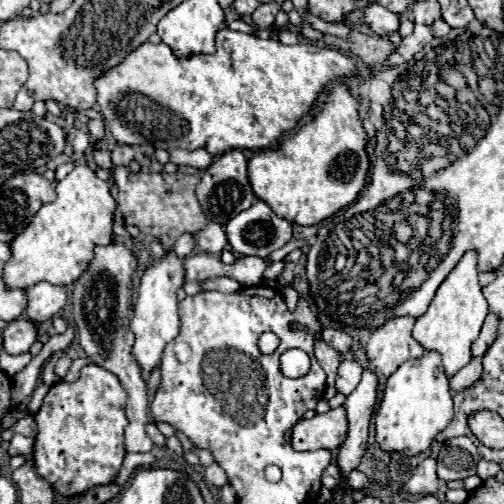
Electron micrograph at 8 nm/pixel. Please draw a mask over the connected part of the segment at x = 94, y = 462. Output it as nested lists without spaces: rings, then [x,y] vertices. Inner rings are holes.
[[[96,364],[84,366],[76,382],[52,384],[50,392],[44,398],[42,408],[34,414],[34,420],[38,424],[38,436],[34,442],[36,472],[42,478],[46,478],[52,484],[52,488],[62,492],[64,496],[76,496],[100,484],[112,484],[126,454],[124,450],[124,428],[128,424],[124,416],[126,398],[128,396],[124,396],[124,388],[120,388],[120,380],[116,380],[112,372]]]

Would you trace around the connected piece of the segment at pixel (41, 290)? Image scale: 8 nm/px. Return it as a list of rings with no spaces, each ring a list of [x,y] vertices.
[[[38,282],[26,290],[28,294],[28,308],[26,316],[32,322],[44,322],[52,318],[58,310],[64,308],[68,294],[64,286],[48,284],[48,282]]]

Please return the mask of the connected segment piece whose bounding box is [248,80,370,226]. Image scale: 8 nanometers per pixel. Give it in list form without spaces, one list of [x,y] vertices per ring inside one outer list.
[[[336,80],[326,94],[322,110],[294,136],[284,136],[278,146],[256,152],[248,160],[248,174],[254,194],[264,200],[280,218],[310,226],[352,204],[362,192],[370,168],[366,152],[368,136],[360,118],[360,98]]]

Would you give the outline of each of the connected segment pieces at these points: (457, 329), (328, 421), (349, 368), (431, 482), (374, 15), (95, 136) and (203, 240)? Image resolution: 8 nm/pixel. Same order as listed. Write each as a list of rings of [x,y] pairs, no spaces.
[[[470,250],[462,256],[458,266],[448,274],[448,278],[440,284],[434,300],[428,310],[416,320],[412,336],[426,348],[442,354],[442,362],[448,376],[454,376],[462,366],[472,360],[470,344],[480,334],[484,318],[488,314],[488,302],[482,296],[482,286],[478,282],[478,252]]]
[[[334,408],[326,414],[316,414],[310,420],[300,420],[292,430],[294,450],[320,450],[340,448],[348,436],[346,408]]]
[[[342,360],[336,376],[336,390],[348,396],[358,386],[360,376],[362,376],[362,366],[356,360]]]
[[[424,458],[424,460],[416,466],[412,478],[404,484],[404,490],[406,490],[408,494],[424,494],[424,496],[436,494],[436,490],[438,490],[436,460],[434,460],[434,458]]]
[[[370,4],[366,6],[366,14],[364,14],[366,24],[382,38],[390,36],[392,32],[398,32],[400,28],[400,20],[394,12],[388,12],[386,8],[382,8],[380,4]]]
[[[91,119],[91,121],[87,123],[87,127],[92,141],[101,140],[104,138],[105,130],[102,119]]]
[[[208,222],[206,228],[198,232],[198,248],[206,254],[220,254],[228,246],[226,232],[222,230],[220,224]]]

